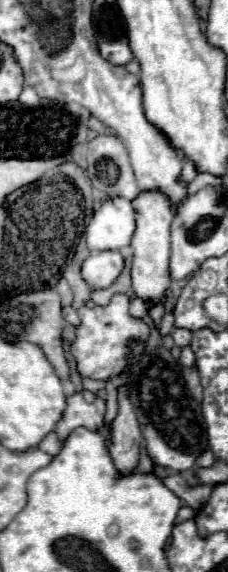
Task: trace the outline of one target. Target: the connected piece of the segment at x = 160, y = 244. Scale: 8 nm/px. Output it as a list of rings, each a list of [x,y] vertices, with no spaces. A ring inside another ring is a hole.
[[[142,190],[134,200],[132,208],[136,212],[136,232],[132,238],[134,262],[132,262],[132,292],[136,298],[144,300],[150,308],[164,300],[164,292],[170,286],[168,260],[170,260],[170,222],[174,218],[170,198],[160,190]]]

